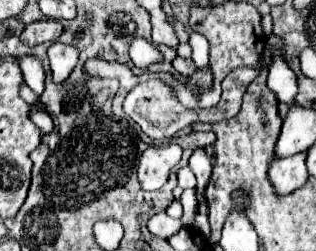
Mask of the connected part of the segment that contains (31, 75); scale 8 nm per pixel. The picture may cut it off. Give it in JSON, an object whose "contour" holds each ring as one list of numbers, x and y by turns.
{"contour":[[20,58,20,66,24,72,24,82,34,90,34,94,40,98,44,92,44,68,36,58]]}

